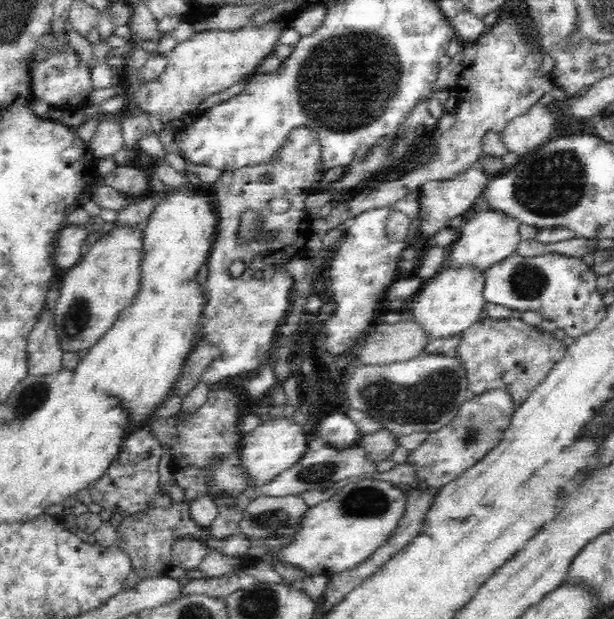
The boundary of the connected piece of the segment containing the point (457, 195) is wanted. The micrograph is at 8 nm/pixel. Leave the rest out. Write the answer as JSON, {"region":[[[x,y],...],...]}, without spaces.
{"region":[[[473,166],[447,180],[429,180],[420,188],[421,230],[431,238],[441,226],[445,226],[447,220],[468,217],[473,210],[475,198],[483,195],[484,188],[493,176],[491,172]]]}

